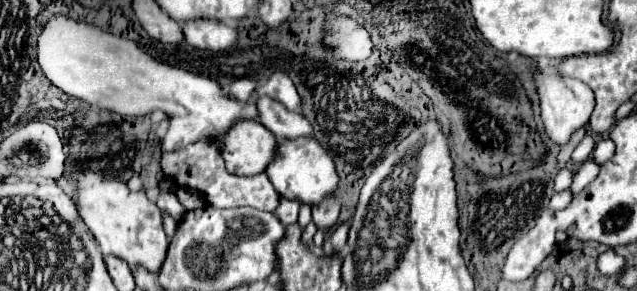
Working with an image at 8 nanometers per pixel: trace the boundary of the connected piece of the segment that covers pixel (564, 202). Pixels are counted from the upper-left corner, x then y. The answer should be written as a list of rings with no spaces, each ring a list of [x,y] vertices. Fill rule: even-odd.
[[[567,189],[567,191],[563,191],[563,193],[553,195],[551,201],[549,201],[549,205],[547,205],[547,209],[559,211],[559,209],[565,209],[569,203],[571,203],[571,193],[569,193],[569,189]]]

